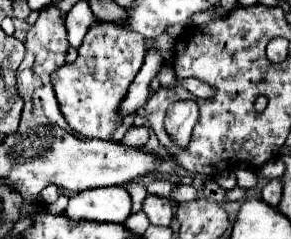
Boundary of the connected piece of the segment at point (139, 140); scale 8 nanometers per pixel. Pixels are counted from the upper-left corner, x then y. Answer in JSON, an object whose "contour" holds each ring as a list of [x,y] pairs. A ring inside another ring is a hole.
{"contour":[[[129,127],[127,129],[127,133],[125,133],[125,137],[121,139],[123,143],[127,143],[127,145],[135,145],[135,147],[143,147],[145,143],[147,143],[147,139],[149,139],[149,131],[147,131],[147,127]]]}

